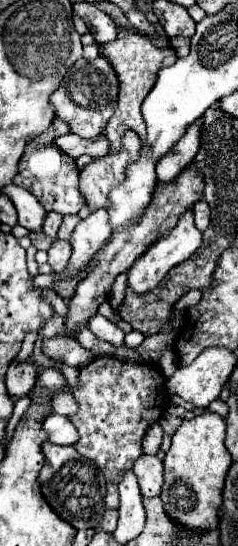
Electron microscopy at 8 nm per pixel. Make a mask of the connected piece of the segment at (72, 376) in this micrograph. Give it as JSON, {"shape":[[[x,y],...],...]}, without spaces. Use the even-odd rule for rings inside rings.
{"shape":[[[65,364],[58,365],[62,369],[63,373],[66,375],[67,385],[70,390],[79,386],[79,369],[75,367],[70,367]]]}

